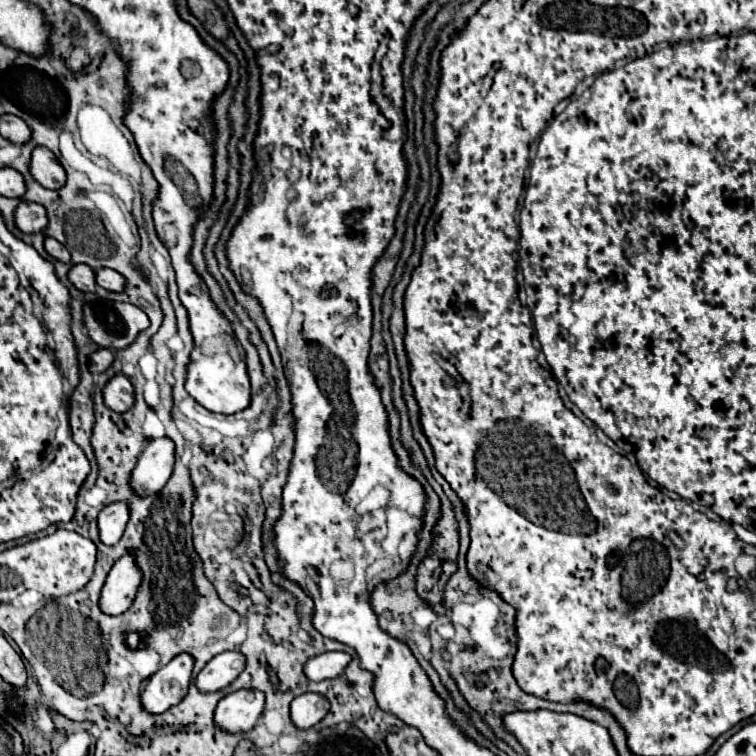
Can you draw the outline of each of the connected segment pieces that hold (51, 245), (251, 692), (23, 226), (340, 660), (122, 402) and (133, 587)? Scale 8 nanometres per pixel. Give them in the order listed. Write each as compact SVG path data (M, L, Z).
M47 237L47 239L45 239L45 249L47 249L47 253L49 253L51 257L55 257L57 261L69 263L69 251L67 251L67 249L57 241L57 239Z
M239 689L225 695L215 709L217 727L229 733L243 733L253 729L265 707L265 693L257 689Z
M21 201L15 211L15 225L23 233L41 233L45 231L45 225L49 225L49 219L45 217L45 207L29 201Z
M321 653L313 659L307 661L305 665L305 675L309 677L309 681L325 681L325 679L333 679L343 675L343 671L347 669L347 665L351 663L351 655L349 653Z
M125 375L113 377L107 383L103 397L105 397L105 405L109 409L113 409L115 413L125 413L135 405L135 389L133 389L129 377L125 377Z
M129 549L121 559L111 567L107 581L101 591L99 607L107 615L121 615L133 605L137 589L141 587L141 569L137 569L137 557Z

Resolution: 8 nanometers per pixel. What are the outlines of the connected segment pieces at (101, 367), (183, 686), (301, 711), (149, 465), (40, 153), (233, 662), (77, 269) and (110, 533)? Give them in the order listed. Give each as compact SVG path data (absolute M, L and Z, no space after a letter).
M99 349L99 351L95 351L95 353L91 355L89 371L91 371L93 375L103 373L107 367L111 367L111 365L113 365L113 361L115 361L113 351L109 351L109 349Z
M179 653L167 665L163 665L163 669L151 675L145 691L141 693L143 707L149 713L163 713L169 707L177 705L187 693L193 665L193 655Z
M303 693L291 703L291 719L299 729L309 729L329 713L327 697L319 693Z
M169 437L151 439L131 475L131 487L139 495L157 493L169 481L175 465L175 443Z
M37 147L33 151L33 155L31 155L31 173L47 189L61 189L67 181L67 173L65 173L63 165L45 147Z
M239 649L215 655L197 675L195 683L201 691L219 691L235 681L245 669L245 655Z
M73 265L69 271L69 279L81 291L95 291L97 289L95 271L89 269L87 265Z
M123 501L111 503L99 513L97 521L99 521L101 541L105 545L115 545L125 533L125 525L129 521L129 505L125 505Z

